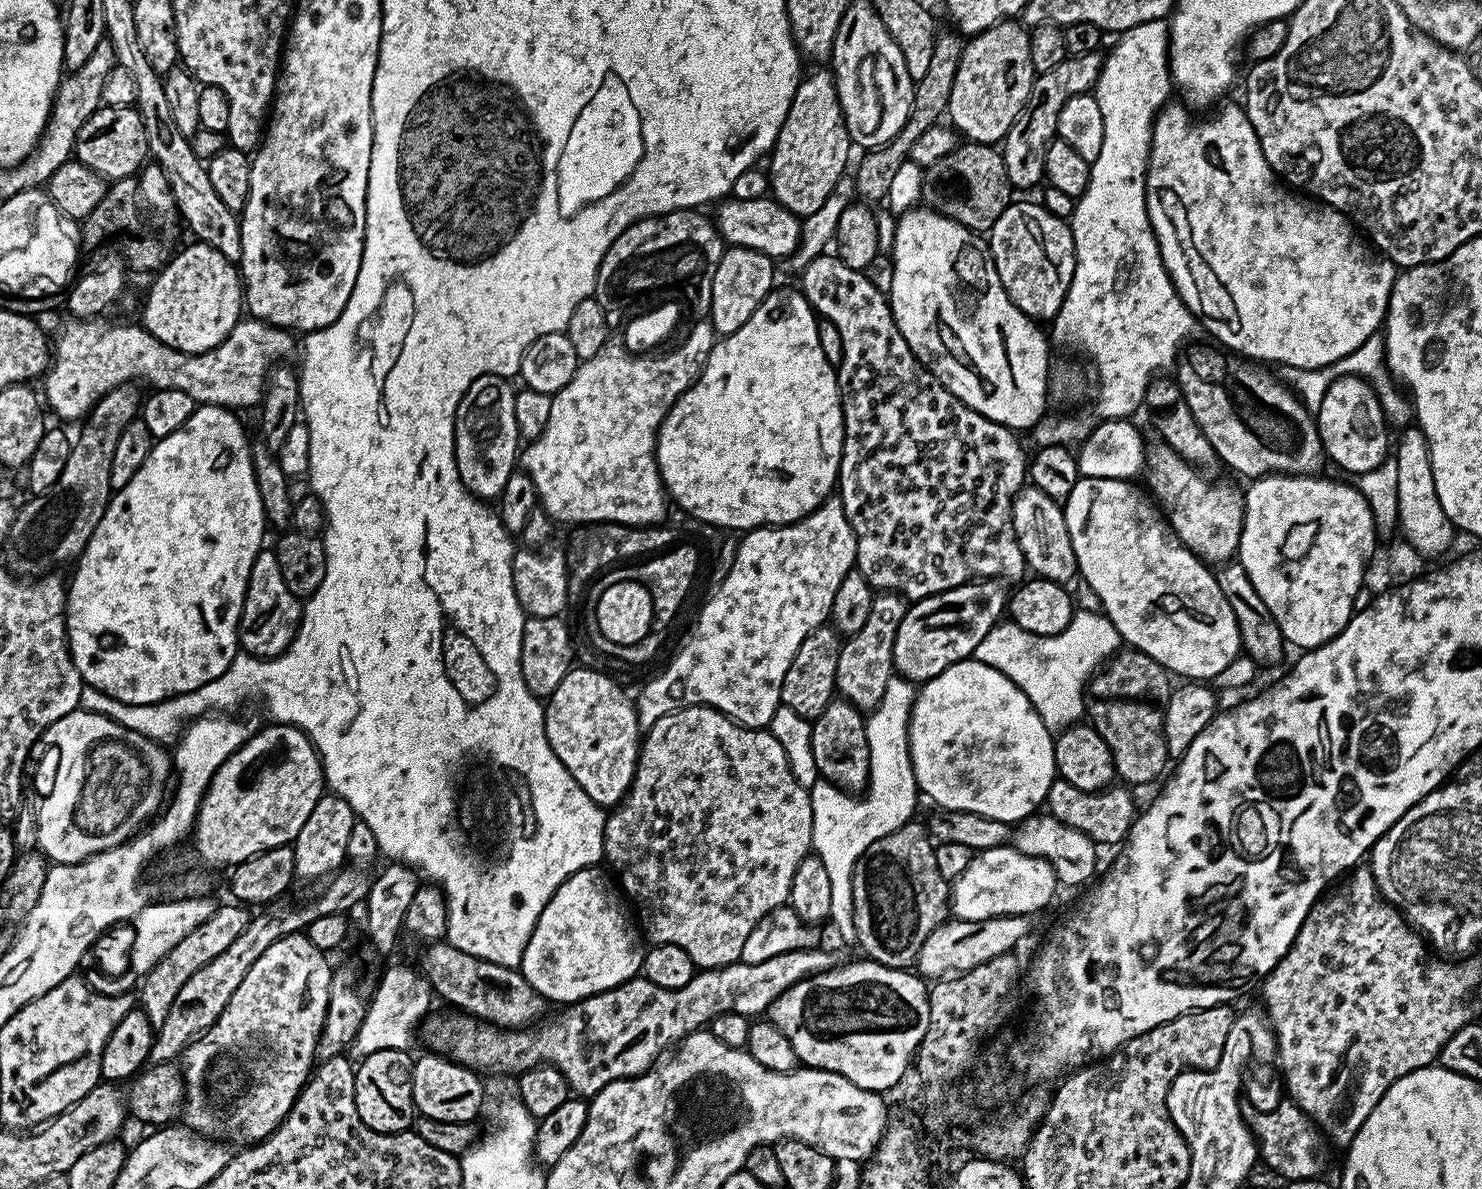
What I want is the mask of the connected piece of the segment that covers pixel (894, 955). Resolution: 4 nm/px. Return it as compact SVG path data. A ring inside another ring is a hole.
M916 823L903 824L898 830L886 834L886 838L878 838L878 842L871 844L862 858L858 858L852 875L856 944L864 947L863 955L867 959L877 960L887 968L907 969L920 951L922 942L926 942L932 931L950 916L946 903L950 896L950 884L938 870L936 844L929 829Z

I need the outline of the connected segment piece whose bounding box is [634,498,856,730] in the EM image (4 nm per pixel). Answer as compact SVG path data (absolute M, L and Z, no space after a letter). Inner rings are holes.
M829 498L813 510L806 518L802 518L793 524L782 524L779 526L769 526L766 528L754 528L745 531L739 537L737 546L737 557L734 558L734 566L731 567L726 580L718 584L711 593L712 597L704 604L704 609L700 612L700 617L696 620L696 625L692 628L692 637L684 644L684 649L669 662L664 668L661 676L656 676L640 692L640 697L635 697L636 717L640 723L641 729L646 730L658 722L666 714L675 712L678 708L691 708L694 704L702 704L706 708L716 708L735 720L738 724L743 724L745 728L763 728L767 729L774 718L775 710L781 705L780 691L782 690L782 678L786 678L786 670L790 670L790 662L794 654L798 654L798 646L806 642L808 635L816 628L825 627L829 623L834 606L834 593L838 591L838 586L846 574L853 571L856 563L856 535L846 518L846 510L842 506L839 498Z

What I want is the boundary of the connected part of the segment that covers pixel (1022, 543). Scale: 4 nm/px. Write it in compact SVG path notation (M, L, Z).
M1025 486L1012 499L1012 529L1029 573L1041 580L1052 580L1055 584L1065 586L1071 585L1072 579L1077 579L1080 567L1074 558L1074 542L1070 542L1070 530L1066 530L1063 507L1042 494L1042 490Z

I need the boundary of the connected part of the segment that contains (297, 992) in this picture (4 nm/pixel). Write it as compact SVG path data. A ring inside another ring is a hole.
M297 934L278 938L278 942L274 942L274 946L268 947L266 954L262 954L262 958L258 958L258 962L254 962L254 966L250 966L250 970L246 970L246 978L242 978L242 986L238 986L238 990L234 990L234 998L230 998L226 1010L222 1010L218 1022L214 1022L214 1026L210 1026L200 1036L195 1037L192 1043L184 1050L182 1071L184 1073L184 1094L186 1099L182 1120L187 1127L194 1132L200 1133L201 1136L207 1136L214 1140L221 1142L237 1140L237 1145L251 1146L265 1140L287 1118L296 1099L300 1096L301 1090L308 1083L310 1073L318 1060L316 1043L320 1040L320 1031L324 1029L326 1006L330 1002L330 986L332 985L332 973L334 971L333 965L328 965L328 960L329 957L325 953L318 951L307 935Z

